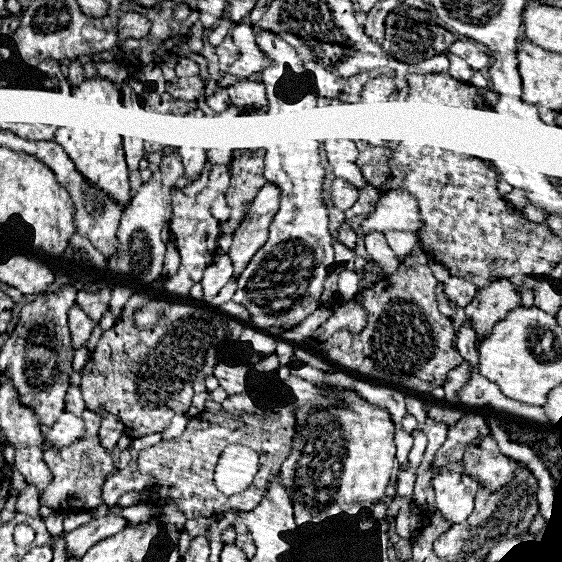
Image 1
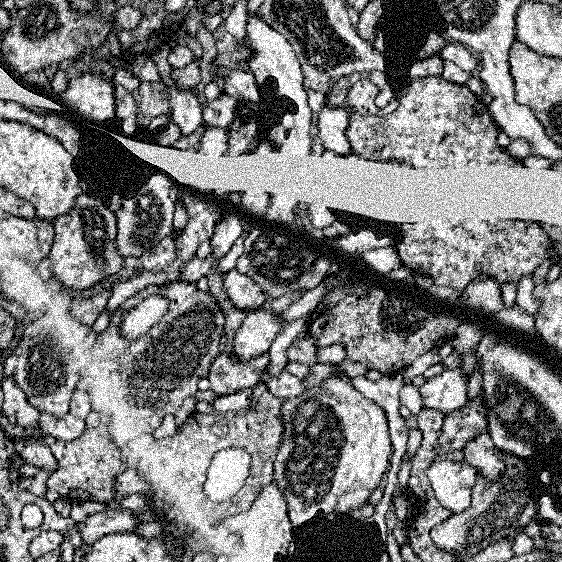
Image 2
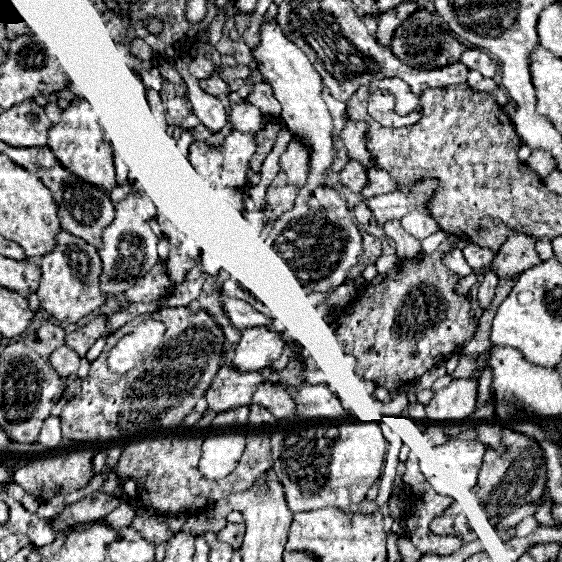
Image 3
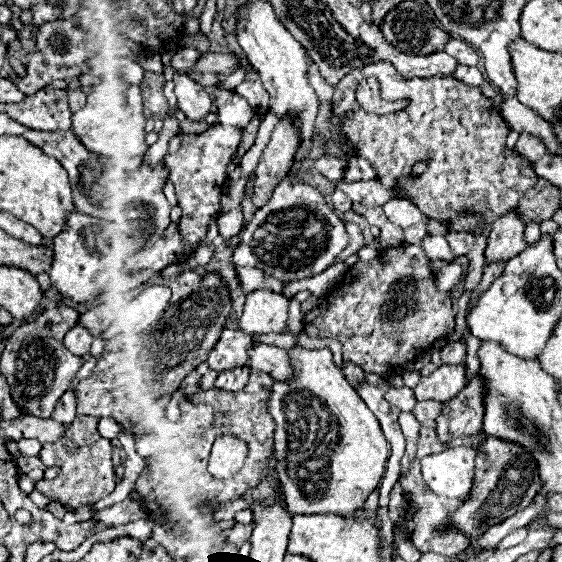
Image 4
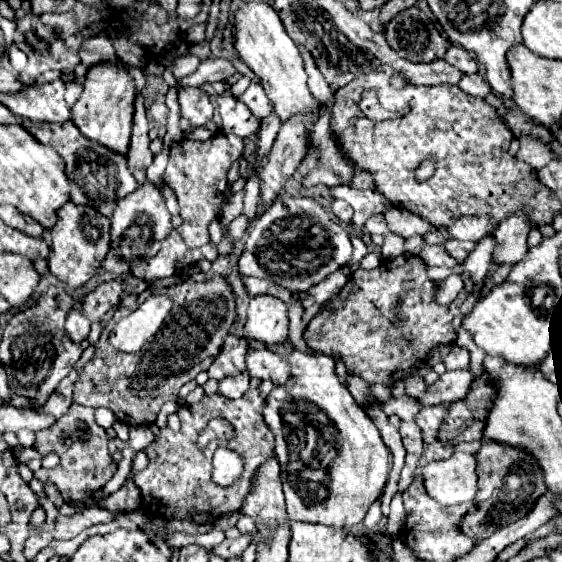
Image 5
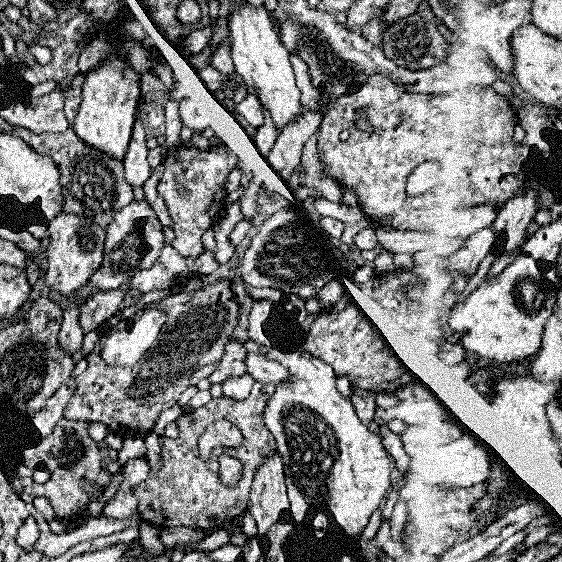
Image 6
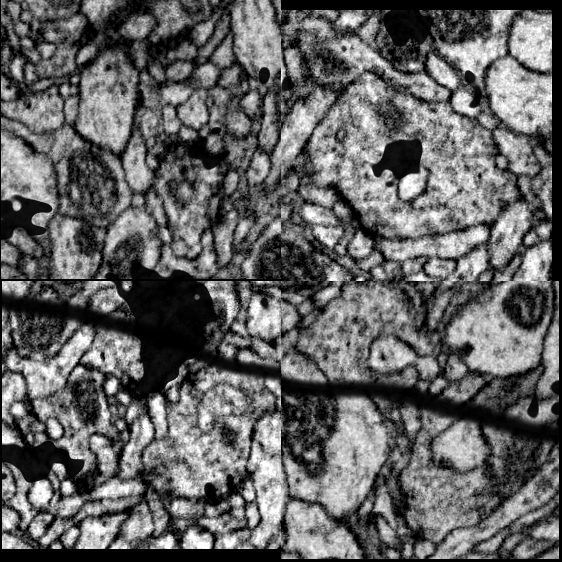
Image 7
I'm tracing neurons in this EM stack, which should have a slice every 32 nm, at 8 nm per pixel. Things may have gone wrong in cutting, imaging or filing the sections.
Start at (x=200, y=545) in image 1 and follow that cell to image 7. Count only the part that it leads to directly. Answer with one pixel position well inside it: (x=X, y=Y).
(x=196, y=544)

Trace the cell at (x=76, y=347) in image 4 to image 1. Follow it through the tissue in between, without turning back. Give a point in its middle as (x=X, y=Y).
(x=81, y=326)

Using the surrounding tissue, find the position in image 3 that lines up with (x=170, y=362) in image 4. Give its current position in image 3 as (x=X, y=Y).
(x=165, y=401)

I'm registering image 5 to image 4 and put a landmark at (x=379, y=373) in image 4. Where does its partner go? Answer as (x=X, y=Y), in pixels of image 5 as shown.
(x=381, y=382)

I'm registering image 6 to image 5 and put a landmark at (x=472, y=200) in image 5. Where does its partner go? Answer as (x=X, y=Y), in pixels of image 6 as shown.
(x=466, y=194)

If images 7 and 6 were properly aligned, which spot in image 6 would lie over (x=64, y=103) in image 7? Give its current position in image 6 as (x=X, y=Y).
(x=65, y=105)

